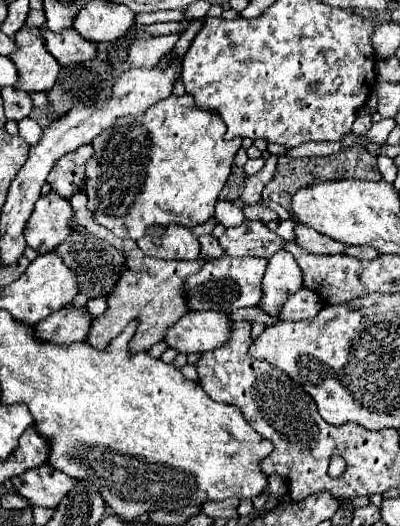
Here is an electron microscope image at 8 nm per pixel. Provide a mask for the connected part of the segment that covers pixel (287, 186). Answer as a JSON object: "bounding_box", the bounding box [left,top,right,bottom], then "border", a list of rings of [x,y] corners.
{"bounding_box":[263,148,381,212],"border":[[[345,148],[341,154],[327,156],[327,158],[289,158],[289,156],[279,156],[277,170],[273,174],[273,180],[263,188],[263,200],[273,200],[279,202],[285,210],[291,212],[291,198],[297,190],[313,186],[323,180],[349,180],[349,178],[359,178],[359,180],[381,180],[381,174],[377,170],[375,156],[369,154],[365,148]]]}

